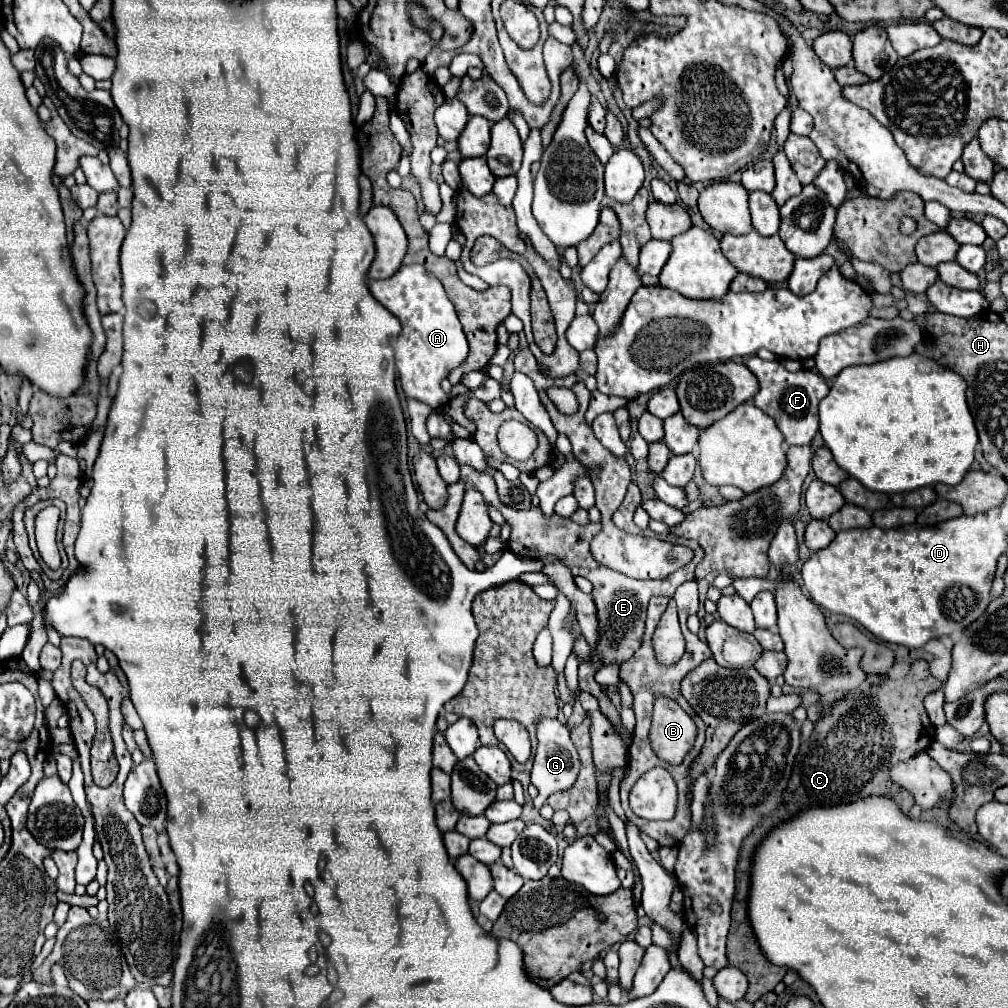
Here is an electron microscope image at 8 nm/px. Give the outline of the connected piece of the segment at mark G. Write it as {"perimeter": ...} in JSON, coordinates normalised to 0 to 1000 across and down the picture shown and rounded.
{"perimeter":[[[535,713],[533,733],[535,733],[535,741],[533,741],[529,763],[527,763],[527,777],[535,783],[535,789],[529,793],[531,803],[537,803],[537,799],[541,799],[541,795],[547,787],[566,783],[566,779],[572,773],[576,755],[574,755],[570,739],[564,731],[564,723],[561,719],[557,719],[553,713]]]}

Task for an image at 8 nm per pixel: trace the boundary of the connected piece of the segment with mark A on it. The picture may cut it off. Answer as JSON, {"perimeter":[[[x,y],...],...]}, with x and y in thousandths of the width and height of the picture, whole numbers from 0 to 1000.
{"perimeter":[[[398,263],[398,267],[386,277],[368,277],[366,289],[398,318],[398,330],[390,346],[392,364],[402,392],[428,404],[443,402],[445,394],[436,380],[445,372],[447,366],[459,360],[465,344],[451,305],[441,293],[438,279],[418,263]]]}

